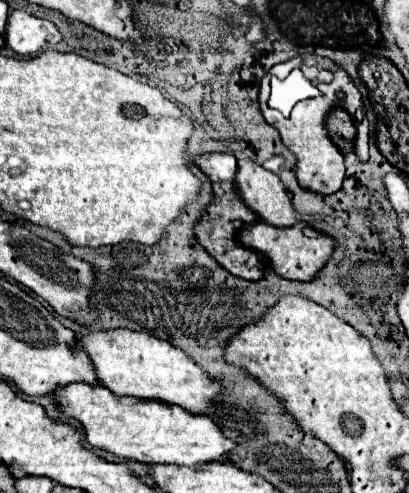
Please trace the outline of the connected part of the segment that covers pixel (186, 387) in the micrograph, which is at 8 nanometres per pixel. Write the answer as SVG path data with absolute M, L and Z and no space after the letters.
M127 329L91 331L79 337L79 345L91 357L99 383L115 395L131 395L139 399L157 399L163 403L179 405L193 415L207 413L207 407L221 395L221 383L211 379L193 357L161 341L149 333L135 333Z

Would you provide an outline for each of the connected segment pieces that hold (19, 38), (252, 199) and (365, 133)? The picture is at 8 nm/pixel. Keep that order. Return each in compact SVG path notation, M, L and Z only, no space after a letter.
M13 11L7 21L5 39L15 53L33 55L57 45L61 41L61 33L47 19L39 19L25 11Z
M249 159L241 161L239 189L243 199L247 199L247 207L265 223L275 227L293 227L299 223L297 211L293 209L287 191L283 191L281 179L261 165Z
M363 117L361 121L357 121L357 139L355 139L355 153L361 157L361 159L367 159L367 147L369 147L369 125L365 123L367 119Z

